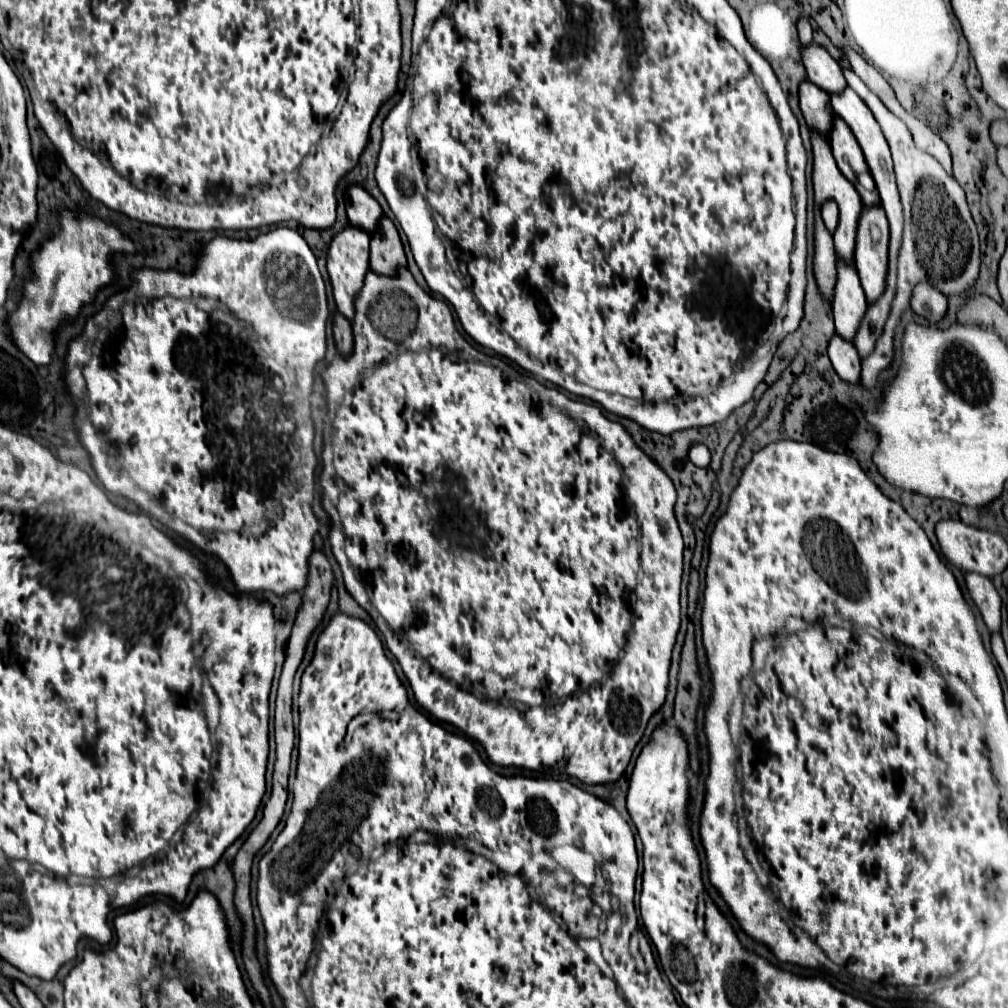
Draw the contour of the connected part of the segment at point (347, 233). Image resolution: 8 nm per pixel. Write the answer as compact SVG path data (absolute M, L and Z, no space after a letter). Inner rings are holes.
M347 226L331 240L331 246L329 246L327 270L331 276L333 296L337 302L337 310L347 320L353 320L353 316L355 316L355 296L361 292L365 276L369 272L369 242L371 242L371 236L367 232L361 232L359 228L353 228L353 226Z

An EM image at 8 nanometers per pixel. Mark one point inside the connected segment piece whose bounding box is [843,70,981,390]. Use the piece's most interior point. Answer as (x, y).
(940, 245)

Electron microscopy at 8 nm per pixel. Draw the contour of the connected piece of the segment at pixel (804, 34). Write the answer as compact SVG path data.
M801 18L797 22L797 30L799 30L799 40L803 46L811 46L813 44L813 28L809 24L807 18Z

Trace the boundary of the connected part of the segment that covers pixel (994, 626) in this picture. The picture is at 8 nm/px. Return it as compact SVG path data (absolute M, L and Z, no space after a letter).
M967 572L965 574L965 584L969 590L971 600L979 608L989 632L999 632L1001 628L1001 596L997 594L991 578Z

